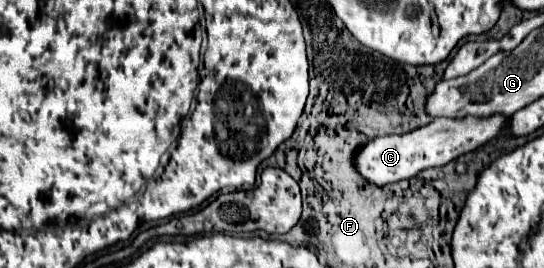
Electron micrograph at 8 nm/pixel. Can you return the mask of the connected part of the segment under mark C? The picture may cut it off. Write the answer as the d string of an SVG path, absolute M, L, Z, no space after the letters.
M494 113L492 117L470 117L470 115L460 119L438 117L432 123L412 133L378 137L372 143L364 145L356 153L356 167L362 173L362 177L374 185L386 185L386 183L396 183L400 179L410 179L424 169L444 167L446 163L458 159L460 155L470 153L476 147L488 143L490 139L498 137L504 131L508 121L510 117L502 113Z

